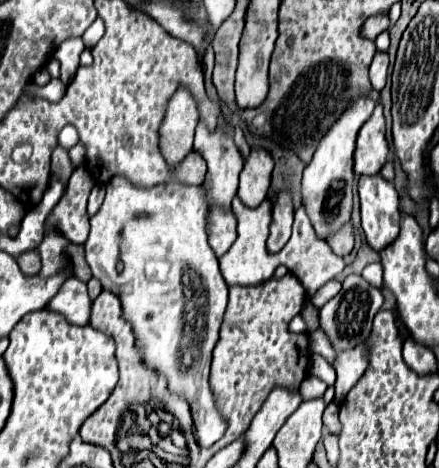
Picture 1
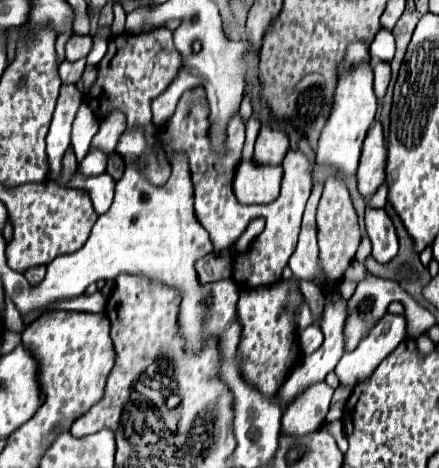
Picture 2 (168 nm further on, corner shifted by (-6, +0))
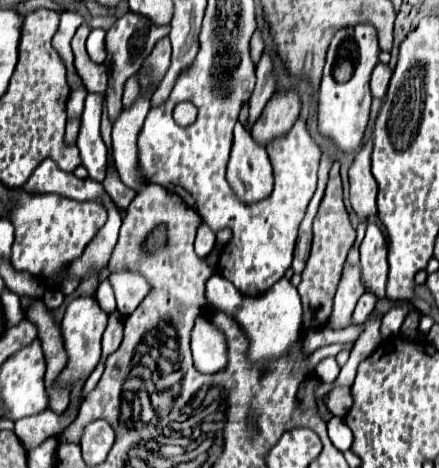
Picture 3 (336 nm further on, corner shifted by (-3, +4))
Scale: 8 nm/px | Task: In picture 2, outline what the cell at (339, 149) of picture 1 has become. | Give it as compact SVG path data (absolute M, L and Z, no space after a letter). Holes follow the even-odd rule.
M363 41L349 43L343 61L337 67L333 109L317 143L317 165L329 165L337 171L343 171L343 175L355 175L361 155L361 145L367 131L371 129L371 123L375 121L375 111L377 111L377 99L373 93L373 67L371 67L369 45Z

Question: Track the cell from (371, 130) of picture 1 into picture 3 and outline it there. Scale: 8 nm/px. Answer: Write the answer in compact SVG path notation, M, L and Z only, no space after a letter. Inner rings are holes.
M372 139L362 145L352 167L350 167L350 203L360 219L372 217L376 213L376 181L370 171L370 155L372 155Z

